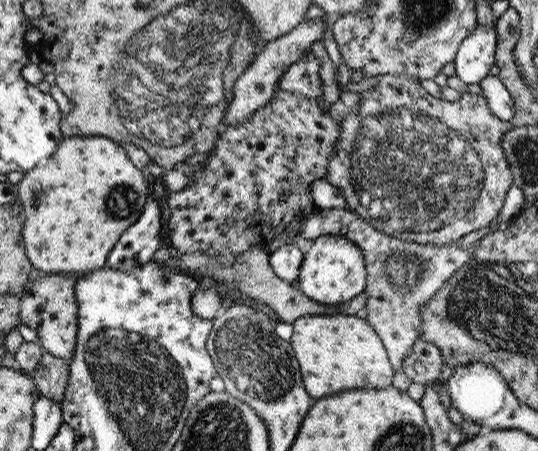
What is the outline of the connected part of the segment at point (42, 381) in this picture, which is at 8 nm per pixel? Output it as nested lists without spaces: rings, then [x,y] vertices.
[[[44,351],[41,362],[32,373],[32,379],[39,392],[51,399],[53,403],[61,404],[65,391],[68,389],[69,362]]]

